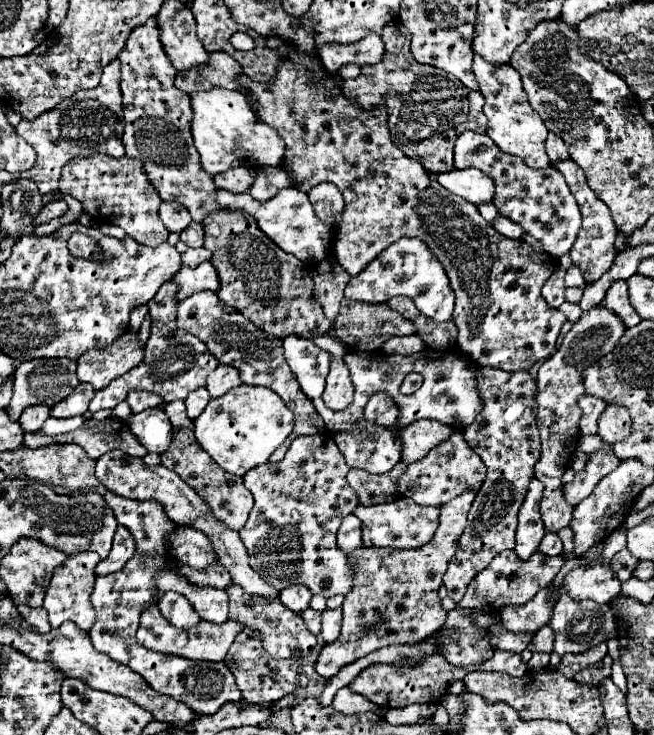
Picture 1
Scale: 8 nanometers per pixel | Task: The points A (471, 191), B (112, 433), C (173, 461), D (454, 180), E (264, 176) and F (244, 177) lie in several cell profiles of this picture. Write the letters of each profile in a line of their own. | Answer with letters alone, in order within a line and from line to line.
A D
B
C
E
F

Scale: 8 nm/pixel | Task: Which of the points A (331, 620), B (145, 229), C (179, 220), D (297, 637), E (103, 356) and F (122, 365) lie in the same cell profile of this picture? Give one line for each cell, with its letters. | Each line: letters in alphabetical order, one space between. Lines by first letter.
A
B
C
D
E F

